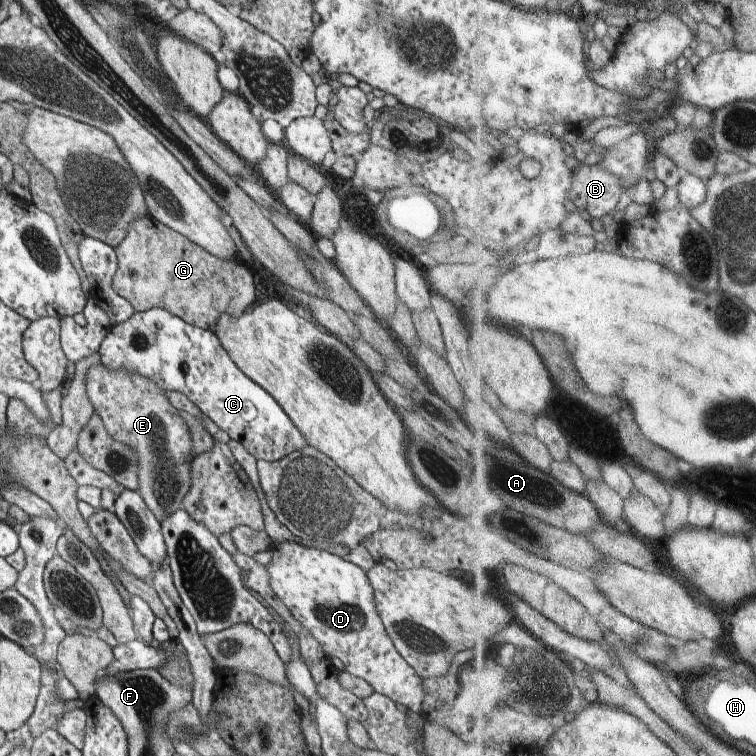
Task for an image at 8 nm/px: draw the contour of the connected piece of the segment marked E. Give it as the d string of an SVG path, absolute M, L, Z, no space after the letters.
M100 362L92 368L86 370L86 394L88 400L94 406L94 412L100 416L102 424L106 432L130 446L136 454L138 454L138 494L144 500L144 504L148 506L148 510L156 516L158 522L166 520L168 516L172 516L174 512L182 509L182 500L188 494L190 486L192 486L192 463L195 457L192 456L192 438L190 438L190 428L186 424L186 420L178 414L180 410L174 408L170 404L170 398L166 390L162 390L158 384L154 384L148 378L142 378L136 372L130 370L108 370L106 366Z

